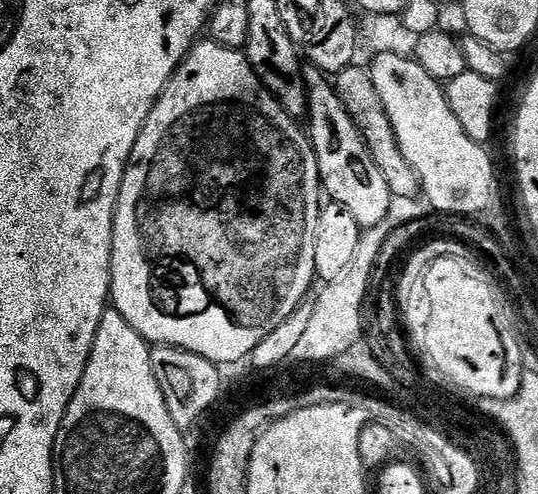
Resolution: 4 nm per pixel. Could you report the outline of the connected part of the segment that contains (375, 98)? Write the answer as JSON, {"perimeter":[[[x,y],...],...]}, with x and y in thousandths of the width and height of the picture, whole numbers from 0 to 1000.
{"perimeter":[[[654,128],[647,140],[636,140],[630,148],[621,150],[619,170],[641,225],[656,241],[667,271],[675,275],[675,287],[682,294],[693,330],[701,330],[701,346],[708,346],[708,354],[716,354],[716,370],[723,370],[727,397],[779,399],[783,391],[779,358],[745,314],[734,267],[723,249],[723,233],[708,209],[708,192],[701,192],[701,184],[693,176],[688,138],[675,134],[673,140],[667,128]]]}

